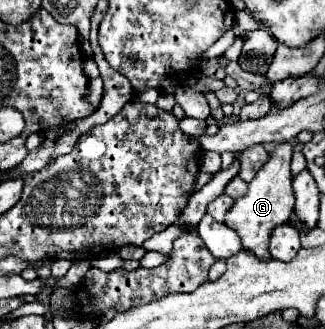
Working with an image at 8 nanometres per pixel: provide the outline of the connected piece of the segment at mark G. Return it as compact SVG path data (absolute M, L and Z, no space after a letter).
M279 143L273 153L269 153L267 163L259 169L259 173L253 177L253 181L247 187L247 193L239 199L235 199L233 207L225 215L225 223L237 231L241 237L241 243L245 249L253 251L259 259L269 259L269 233L273 227L287 223L289 215L293 213L295 205L295 193L291 187L291 171L289 171L289 161L293 155L293 145L291 143Z

